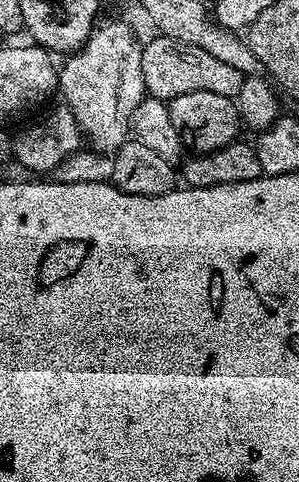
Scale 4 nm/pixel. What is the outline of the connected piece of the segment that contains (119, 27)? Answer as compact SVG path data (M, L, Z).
M109 22L106 26L98 25L80 50L73 51L64 59L65 67L60 67L59 94L65 97L62 98L64 105L68 106L69 111L75 116L82 135L94 151L116 152L130 137L135 108L147 97L143 84L141 47L142 43L137 42L136 32L127 23Z

